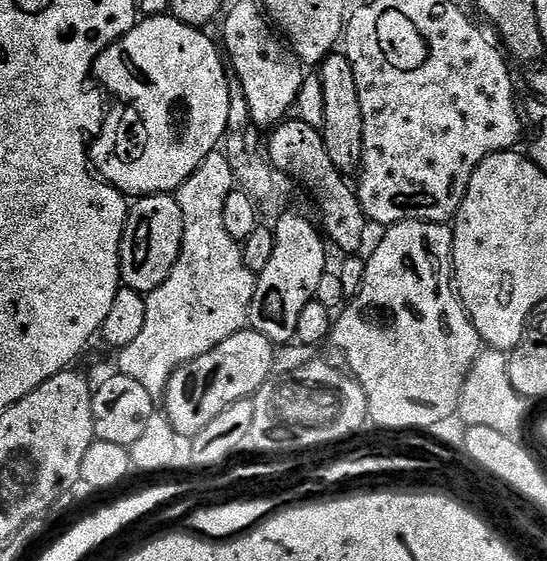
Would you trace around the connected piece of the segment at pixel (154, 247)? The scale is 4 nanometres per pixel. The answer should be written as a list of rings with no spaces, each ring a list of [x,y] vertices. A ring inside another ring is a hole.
[[[175,195],[141,196],[131,205],[120,247],[120,278],[125,288],[145,294],[162,286],[182,250],[184,215]]]

